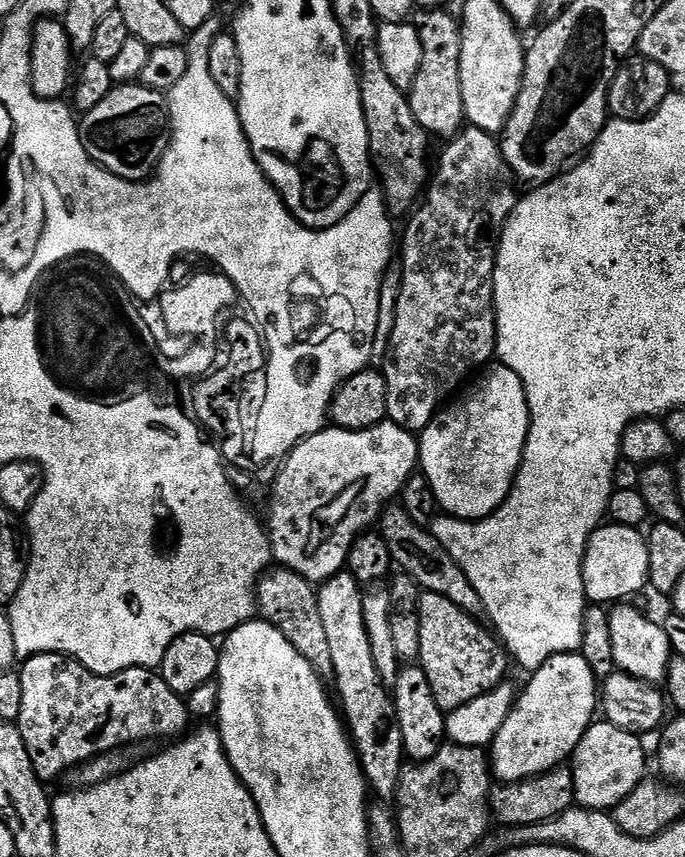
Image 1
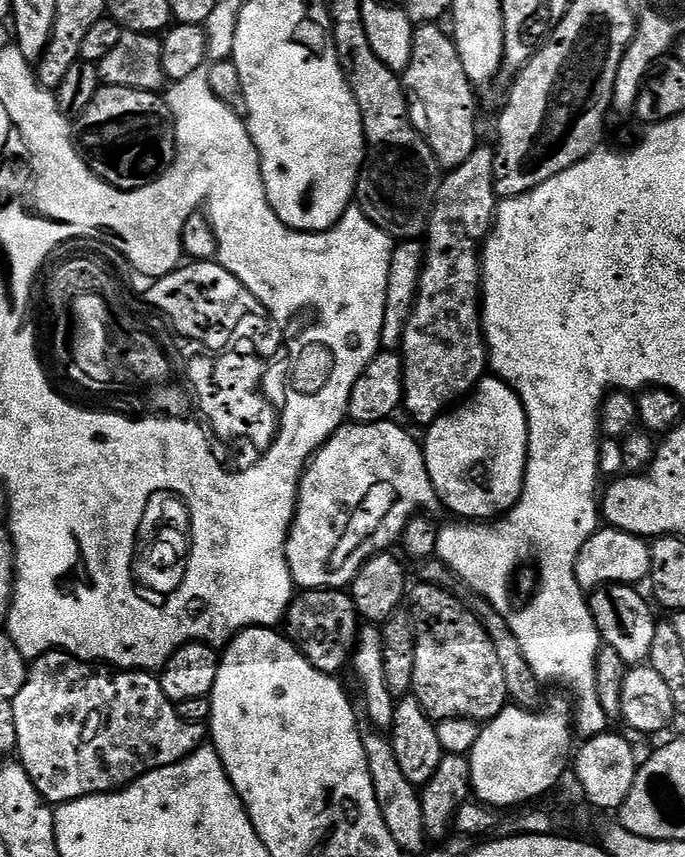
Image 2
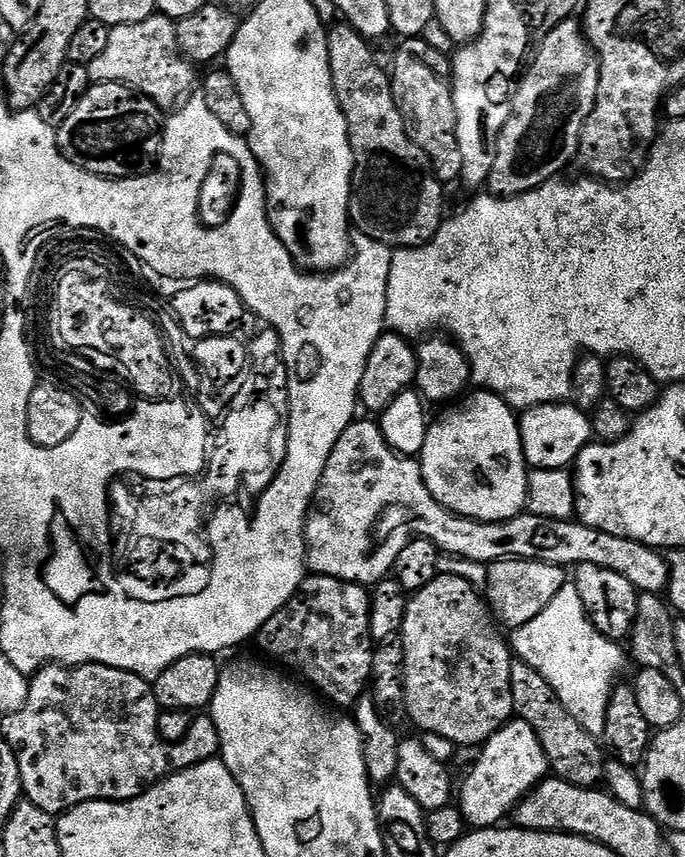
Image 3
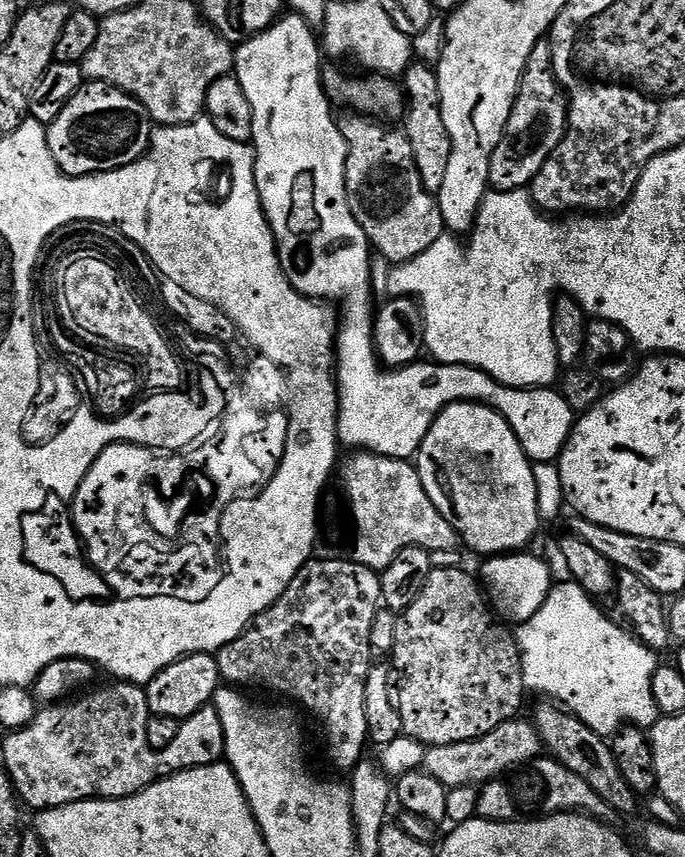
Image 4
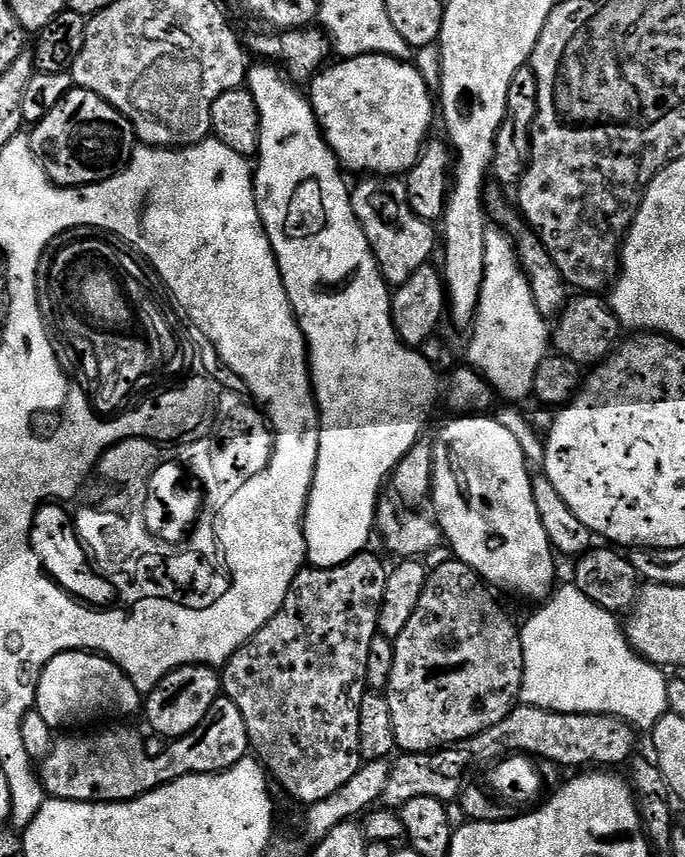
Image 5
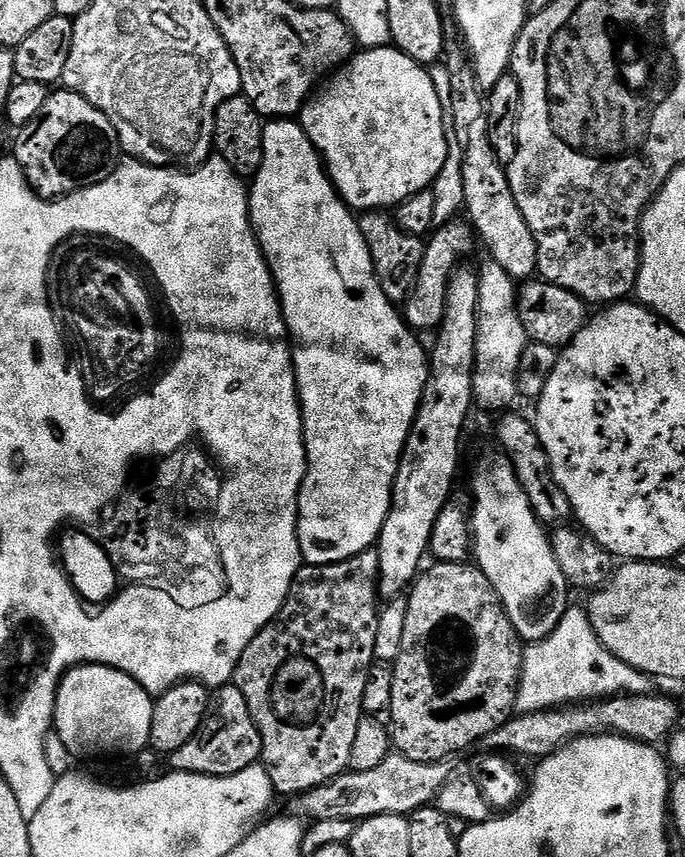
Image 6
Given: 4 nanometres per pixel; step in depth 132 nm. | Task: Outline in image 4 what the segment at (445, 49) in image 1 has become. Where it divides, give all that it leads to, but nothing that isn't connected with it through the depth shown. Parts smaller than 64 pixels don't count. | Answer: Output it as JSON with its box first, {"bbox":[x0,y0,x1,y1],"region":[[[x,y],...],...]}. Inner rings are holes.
{"bbox":[402,62,452,194],"region":[[[413,62],[402,77],[402,91],[406,101],[402,131],[410,142],[410,150],[414,150],[414,162],[418,162],[418,174],[422,174],[425,190],[438,194],[442,190],[443,180],[446,179],[446,169],[450,167],[452,143],[450,134],[446,134],[446,122],[442,122],[436,68]]]}

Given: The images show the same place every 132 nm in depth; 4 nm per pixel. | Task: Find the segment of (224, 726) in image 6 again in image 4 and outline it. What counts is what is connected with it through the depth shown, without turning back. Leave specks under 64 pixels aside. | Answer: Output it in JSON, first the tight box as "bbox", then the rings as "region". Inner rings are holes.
{"bbox":[4,682,226,810],"region":[[[112,682],[109,688],[100,688],[97,692],[92,692],[89,696],[84,696],[81,700],[69,699],[67,702],[52,702],[41,707],[37,711],[35,718],[24,728],[18,728],[7,733],[4,740],[4,764],[12,785],[16,787],[16,794],[25,805],[28,804],[35,810],[45,808],[61,808],[67,804],[77,804],[83,800],[125,800],[131,796],[137,796],[142,790],[146,790],[152,784],[164,779],[165,776],[172,775],[173,772],[185,772],[188,768],[201,768],[211,764],[219,764],[225,759],[224,747],[226,746],[226,734],[222,730],[222,718],[218,718],[215,707],[209,706],[198,710],[191,718],[181,723],[178,730],[178,738],[174,740],[174,746],[170,746],[164,752],[156,752],[154,746],[146,739],[146,726],[148,725],[148,693],[141,685],[127,682]]]}

